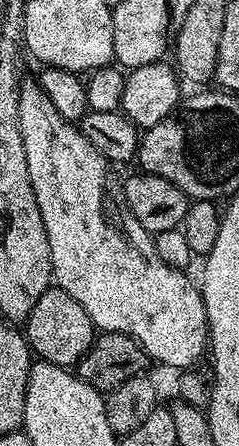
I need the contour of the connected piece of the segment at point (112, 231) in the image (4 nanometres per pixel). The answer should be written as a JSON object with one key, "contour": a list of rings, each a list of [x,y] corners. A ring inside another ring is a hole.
{"contour":[[[23,79],[19,92],[20,133],[23,135],[32,190],[51,250],[49,271],[57,287],[72,294],[72,298],[88,310],[95,329],[132,337],[151,361],[159,360],[170,368],[193,369],[197,365],[194,363],[208,352],[206,307],[199,285],[195,281],[193,284],[183,269],[173,268],[162,261],[155,237],[140,226],[138,219],[126,207],[116,184],[114,188],[111,161],[96,150],[88,138],[84,138],[81,127],[66,120],[60,110],[52,106],[39,81]]]}

